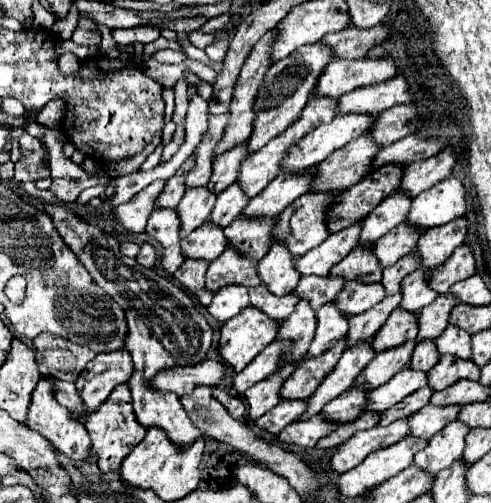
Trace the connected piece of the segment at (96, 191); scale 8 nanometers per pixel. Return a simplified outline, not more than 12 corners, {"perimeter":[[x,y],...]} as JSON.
{"perimeter":[[116,178],[107,184],[90,187],[81,192],[76,202],[87,205],[92,198],[103,194],[108,185],[114,185]]}

